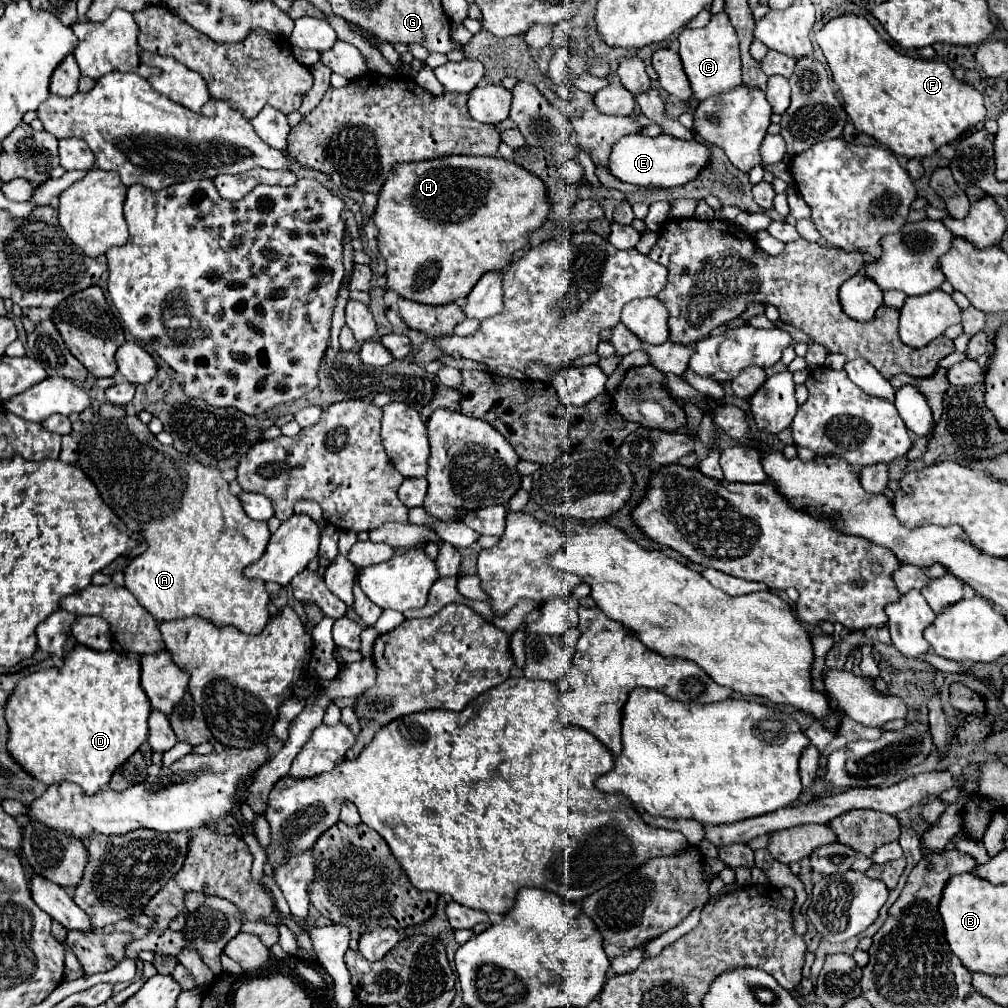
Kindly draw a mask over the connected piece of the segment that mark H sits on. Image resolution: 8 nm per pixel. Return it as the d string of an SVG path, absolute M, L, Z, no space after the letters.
M448 156L398 164L394 178L380 190L374 224L380 230L380 254L386 258L386 288L422 304L460 302L486 272L502 272L514 254L528 246L530 234L548 218L546 184L512 160L494 156Z

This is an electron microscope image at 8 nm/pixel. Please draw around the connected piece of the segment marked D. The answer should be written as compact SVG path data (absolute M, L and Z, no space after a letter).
M78 644L66 654L62 668L46 668L22 678L16 692L6 702L6 722L10 726L8 750L22 768L46 786L60 780L74 782L94 794L110 782L114 770L148 740L150 700L140 686L140 656L116 650L96 652Z

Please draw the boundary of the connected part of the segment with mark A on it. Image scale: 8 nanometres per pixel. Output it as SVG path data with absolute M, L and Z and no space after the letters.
M136 416L98 420L92 432L80 440L78 456L80 468L92 478L104 502L126 524L130 520L132 528L140 528L140 534L148 542L148 550L128 564L124 578L126 588L156 620L170 622L200 616L214 626L234 626L244 634L260 634L264 630L270 620L270 594L262 580L246 578L244 568L262 558L270 530L266 522L248 518L218 468L202 466L186 454L180 454L174 446L160 444Z

